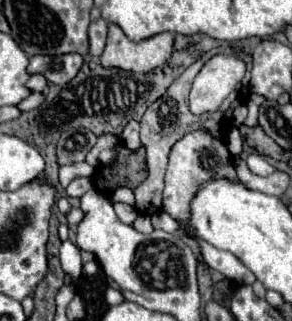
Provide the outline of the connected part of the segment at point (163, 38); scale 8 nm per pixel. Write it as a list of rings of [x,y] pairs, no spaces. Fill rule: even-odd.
[[[109,24],[107,46],[101,54],[105,68],[123,68],[131,72],[149,72],[167,62],[173,52],[173,34],[161,32],[141,42],[129,40],[117,24]]]

